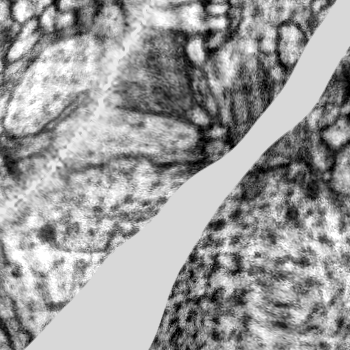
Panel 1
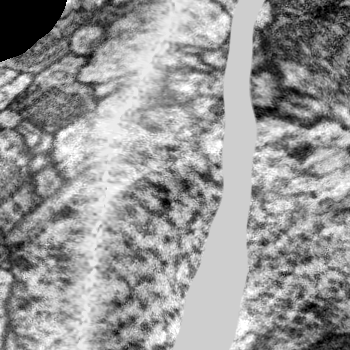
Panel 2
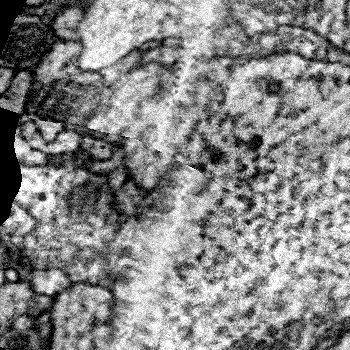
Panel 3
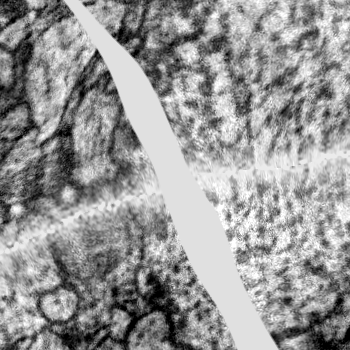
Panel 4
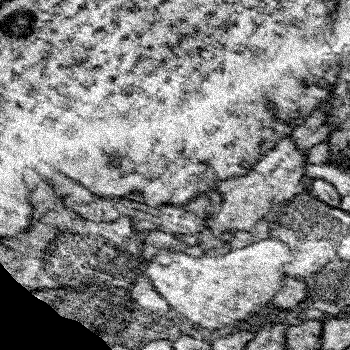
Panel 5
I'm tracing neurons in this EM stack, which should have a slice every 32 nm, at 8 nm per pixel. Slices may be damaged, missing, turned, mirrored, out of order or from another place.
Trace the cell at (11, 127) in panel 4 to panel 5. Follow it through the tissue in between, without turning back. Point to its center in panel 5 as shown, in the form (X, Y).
(292, 293)

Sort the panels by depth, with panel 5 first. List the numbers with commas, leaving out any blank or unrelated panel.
5, 3, 2, 1, 4

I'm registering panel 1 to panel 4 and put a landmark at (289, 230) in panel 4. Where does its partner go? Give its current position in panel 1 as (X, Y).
(300, 310)

